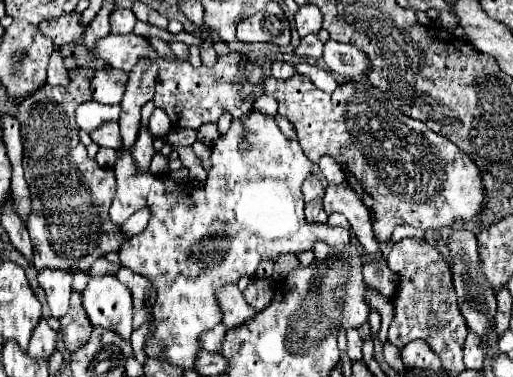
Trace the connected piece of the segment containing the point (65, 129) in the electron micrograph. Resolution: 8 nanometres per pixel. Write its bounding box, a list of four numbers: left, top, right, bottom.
[18,67,122,271]

